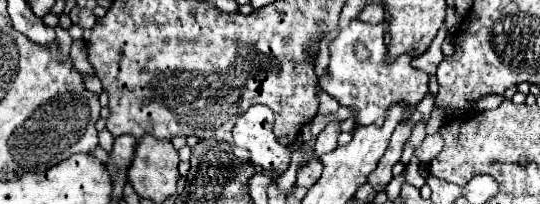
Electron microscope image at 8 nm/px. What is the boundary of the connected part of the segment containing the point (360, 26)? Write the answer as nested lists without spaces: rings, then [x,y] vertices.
[[[352,20],[346,30],[330,44],[330,76],[320,76],[320,88],[328,92],[340,106],[348,106],[354,110],[356,126],[376,124],[382,126],[388,114],[388,108],[394,104],[404,104],[406,112],[400,122],[410,120],[412,112],[420,104],[420,100],[430,92],[426,72],[418,72],[410,66],[408,56],[398,56],[394,62],[386,64],[386,44],[384,44],[384,28],[382,24],[372,26],[360,20]]]

